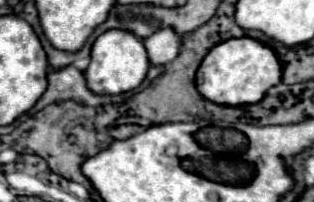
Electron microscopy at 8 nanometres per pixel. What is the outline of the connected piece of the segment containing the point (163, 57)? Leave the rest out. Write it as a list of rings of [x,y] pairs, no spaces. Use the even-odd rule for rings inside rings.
[[[170,27],[160,29],[158,33],[144,39],[144,47],[148,51],[148,59],[150,59],[152,65],[170,63],[178,55],[180,45],[182,45],[180,35],[176,35],[174,29],[170,29]]]

